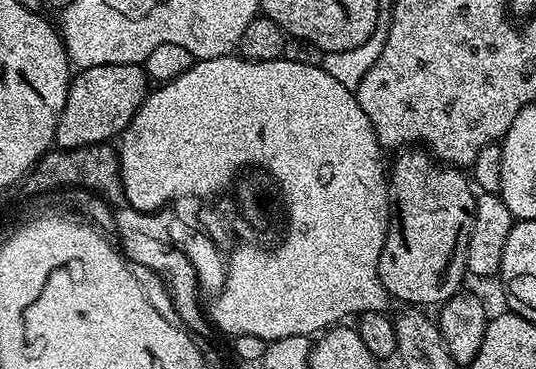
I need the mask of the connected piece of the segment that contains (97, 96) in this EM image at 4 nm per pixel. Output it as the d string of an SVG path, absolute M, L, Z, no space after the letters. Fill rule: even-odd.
M104 65L87 67L72 74L67 99L59 115L55 145L74 149L103 145L120 138L150 92L151 82L141 65Z

